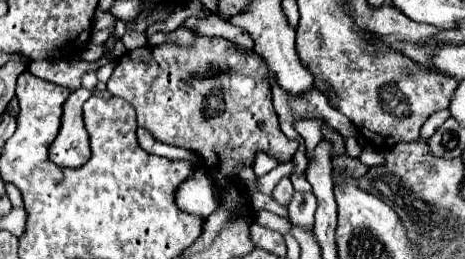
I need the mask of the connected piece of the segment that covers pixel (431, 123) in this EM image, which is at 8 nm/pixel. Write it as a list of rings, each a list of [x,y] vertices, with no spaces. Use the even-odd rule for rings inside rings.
[[[445,109],[445,111],[439,111],[439,113],[433,113],[433,115],[425,121],[419,139],[421,139],[421,141],[427,141],[447,119],[449,119],[449,111],[447,111],[447,109]]]

